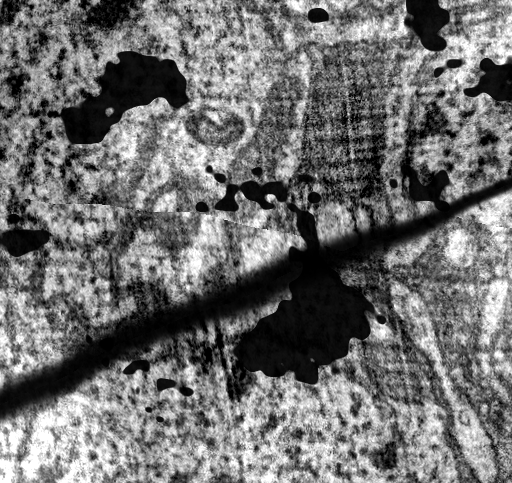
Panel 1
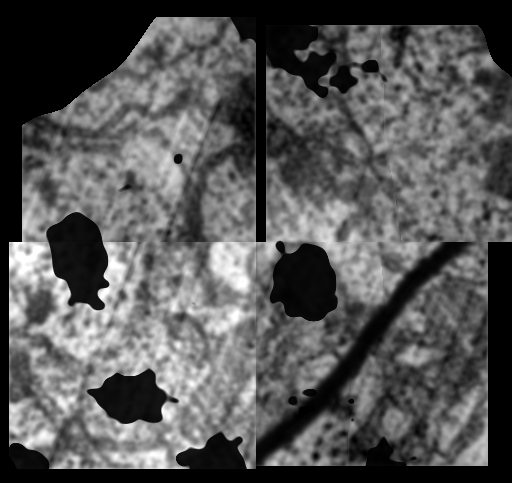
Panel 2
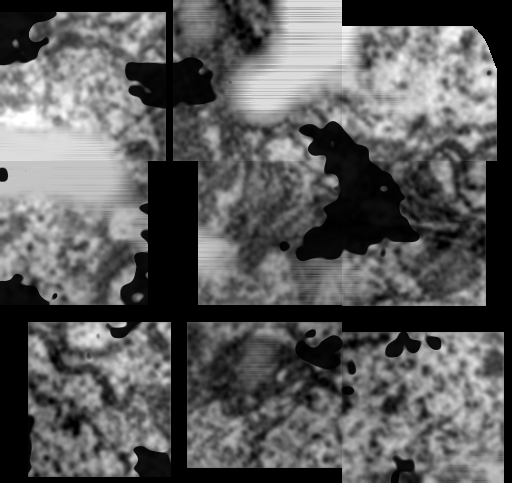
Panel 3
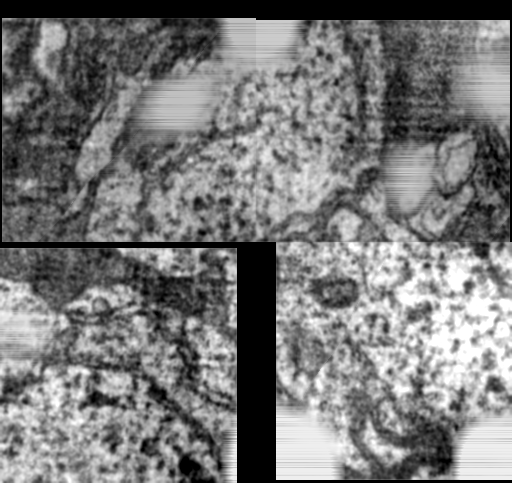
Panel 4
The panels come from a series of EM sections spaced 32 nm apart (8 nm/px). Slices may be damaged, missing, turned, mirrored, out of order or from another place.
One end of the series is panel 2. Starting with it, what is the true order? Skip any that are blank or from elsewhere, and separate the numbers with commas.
2, 3, 1, 4

